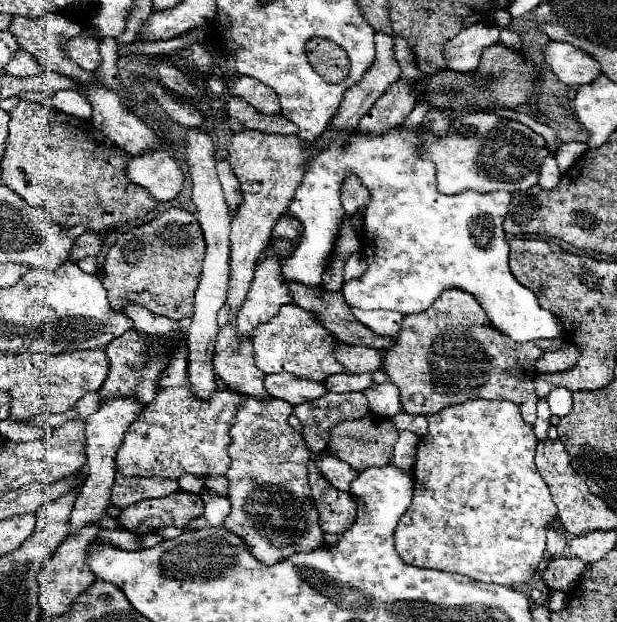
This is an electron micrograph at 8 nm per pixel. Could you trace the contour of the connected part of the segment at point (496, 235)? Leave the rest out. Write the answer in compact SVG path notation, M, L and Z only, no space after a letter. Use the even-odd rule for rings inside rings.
M404 127L392 129L386 135L348 135L340 133L334 137L330 149L320 153L308 163L306 175L302 185L298 187L290 211L298 217L304 225L304 237L300 239L298 249L280 261L282 275L286 281L296 281L300 285L318 287L321 285L321 275L327 266L328 253L334 247L334 239L338 237L340 219L342 219L342 205L340 205L340 187L348 173L356 173L360 181L372 193L370 207L363 216L362 246L366 253L364 259L368 269L362 277L350 279L342 287L342 294L350 307L358 307L364 311L370 309L390 309L402 315L418 315L432 307L432 303L446 291L446 289L462 289L470 293L486 311L490 319L490 327L506 333L512 341L524 343L530 339L540 337L556 337L562 335L562 325L550 311L542 311L536 295L520 285L510 267L508 267L508 241L502 229L502 221L508 213L512 195L506 191L494 193L460 193L460 195L442 195L436 191L434 179L434 165L426 157L416 155L416 147L420 143L418 133L422 129L408 131Z

